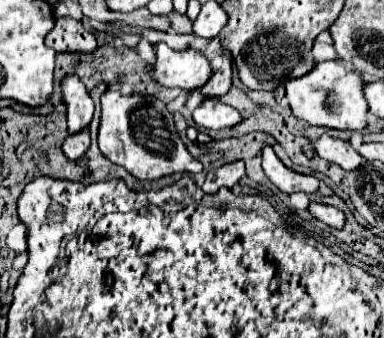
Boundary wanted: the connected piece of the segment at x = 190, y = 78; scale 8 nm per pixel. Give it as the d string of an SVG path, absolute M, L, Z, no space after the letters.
M164 42L156 44L156 66L152 76L166 88L198 90L212 78L212 68L206 56L196 50L172 50Z

